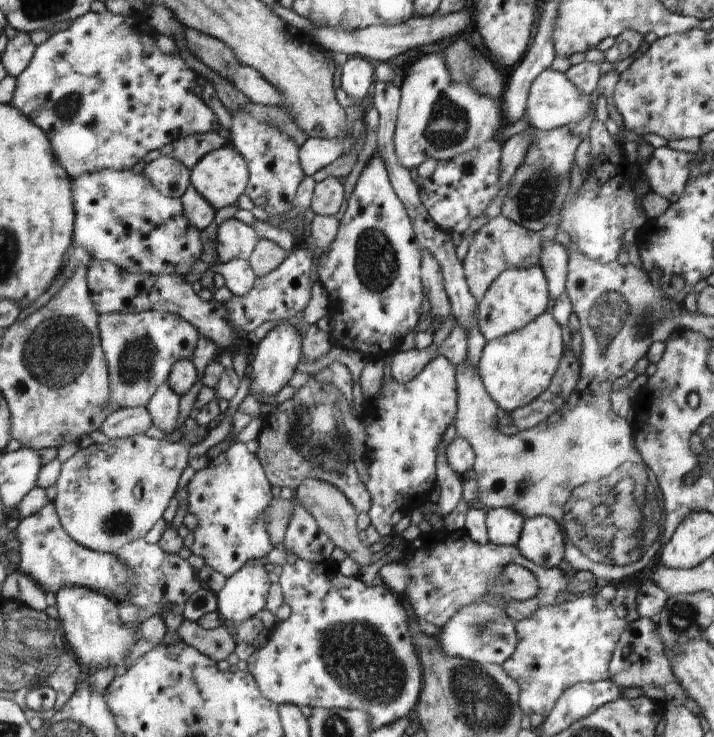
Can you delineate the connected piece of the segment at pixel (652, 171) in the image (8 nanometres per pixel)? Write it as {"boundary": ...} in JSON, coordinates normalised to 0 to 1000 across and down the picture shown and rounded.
{"boundary":[[[936,198],[916,202],[905,221],[905,244],[910,261],[945,275],[965,244],[966,220],[971,214],[969,208],[945,205]]]}

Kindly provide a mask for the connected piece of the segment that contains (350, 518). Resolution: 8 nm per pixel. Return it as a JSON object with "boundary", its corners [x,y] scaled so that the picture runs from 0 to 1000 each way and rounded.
{"boundary":[[[429,650],[423,659],[415,662],[413,678],[436,695],[447,718],[457,720],[471,744],[476,744],[496,758],[496,763],[508,768],[524,764],[521,757],[524,752],[517,746],[518,739],[501,730],[501,696],[497,685],[486,677],[486,672],[478,664],[459,653]]]}

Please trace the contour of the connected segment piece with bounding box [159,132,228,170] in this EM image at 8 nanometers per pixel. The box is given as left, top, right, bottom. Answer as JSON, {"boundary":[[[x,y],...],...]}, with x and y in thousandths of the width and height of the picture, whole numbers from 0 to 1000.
{"boundary":[[[289,180],[283,183],[261,183],[258,187],[245,190],[244,194],[234,195],[223,202],[225,210],[251,217],[266,231],[275,221],[293,206],[317,198],[319,193],[308,180]]]}

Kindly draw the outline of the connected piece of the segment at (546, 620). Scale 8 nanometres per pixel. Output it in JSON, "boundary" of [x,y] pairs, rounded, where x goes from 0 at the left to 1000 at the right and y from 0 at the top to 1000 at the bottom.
{"boundary":[[[867,796],[860,815],[846,828],[832,821],[833,803],[791,814],[784,820],[756,824],[748,834],[731,840],[723,849],[727,874],[703,906],[731,935],[728,961],[734,969],[756,969],[765,974],[777,955],[807,927],[847,924],[852,902],[868,862],[884,844],[896,839],[894,803],[888,796]]]}

